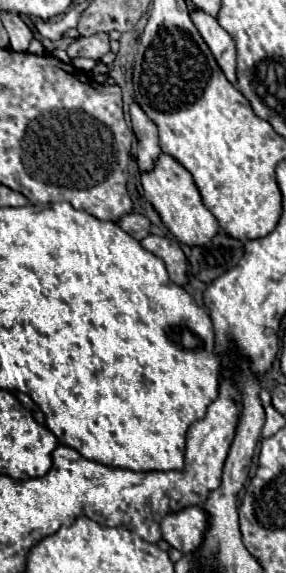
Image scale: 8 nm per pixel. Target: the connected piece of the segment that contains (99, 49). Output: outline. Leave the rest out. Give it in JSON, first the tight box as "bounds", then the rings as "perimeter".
{"bounds":[66,32,110,60],"perimeter":[[[98,32],[92,36],[80,36],[78,40],[74,40],[68,48],[66,48],[70,58],[76,56],[84,56],[84,58],[92,58],[92,60],[100,60],[104,54],[110,52],[110,40],[106,32]]]}

